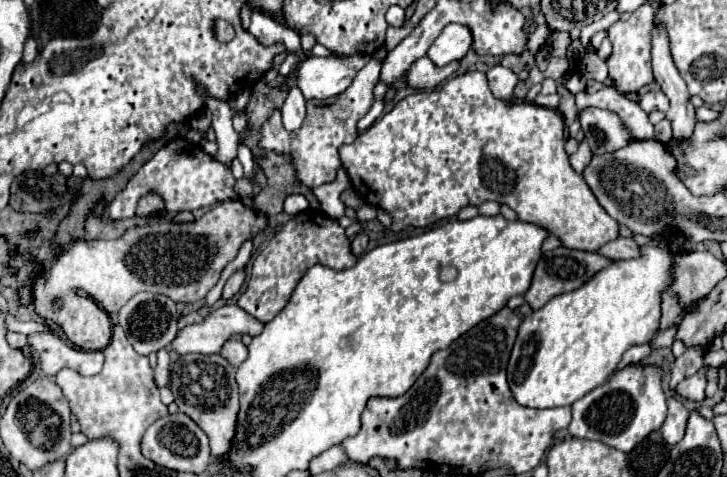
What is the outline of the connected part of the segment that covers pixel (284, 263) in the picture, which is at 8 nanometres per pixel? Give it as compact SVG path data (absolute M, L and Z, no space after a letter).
M305 210L291 216L291 220L271 238L269 246L255 258L247 290L237 298L237 306L263 324L271 322L287 304L305 270L317 262L335 270L345 270L355 266L357 256L351 252L345 228L337 220L325 216L323 212Z

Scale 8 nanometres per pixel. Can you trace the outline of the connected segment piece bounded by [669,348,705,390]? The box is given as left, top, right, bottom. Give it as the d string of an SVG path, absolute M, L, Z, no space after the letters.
M689 348L685 350L683 356L679 356L673 364L673 370L671 370L671 390L675 390L675 386L687 378L687 376L693 376L695 372L699 372L703 368L703 350L699 348Z

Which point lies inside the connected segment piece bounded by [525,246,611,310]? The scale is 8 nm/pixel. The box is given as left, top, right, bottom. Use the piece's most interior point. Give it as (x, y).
(561, 270)

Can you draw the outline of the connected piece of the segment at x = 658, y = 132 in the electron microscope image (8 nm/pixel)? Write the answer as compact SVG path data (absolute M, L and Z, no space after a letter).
M661 120L655 124L655 138L663 144L667 144L671 140L671 124L669 120Z

